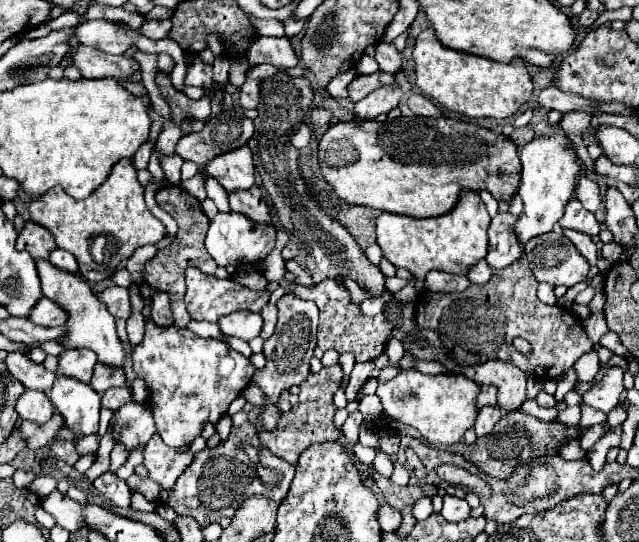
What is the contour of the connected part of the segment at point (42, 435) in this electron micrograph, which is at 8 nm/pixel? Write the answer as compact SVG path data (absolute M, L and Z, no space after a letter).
M57 412L45 426L33 426L31 422L21 422L19 426L27 448L43 448L57 434L59 428L61 428L61 416Z

